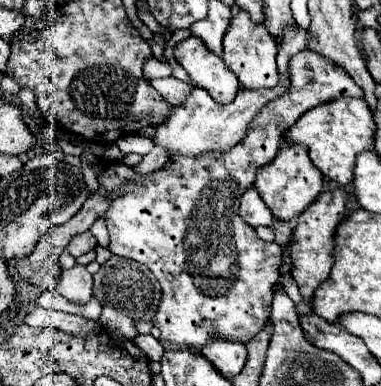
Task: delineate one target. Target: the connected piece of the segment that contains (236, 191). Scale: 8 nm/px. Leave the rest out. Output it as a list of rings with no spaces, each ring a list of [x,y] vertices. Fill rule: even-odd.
[[[299,52],[291,58],[289,70],[291,88],[251,120],[245,138],[231,150],[193,158],[173,156],[151,176],[139,176],[125,164],[103,164],[97,172],[99,192],[111,194],[105,212],[111,254],[145,264],[161,284],[163,298],[151,322],[161,330],[159,342],[165,350],[183,346],[201,352],[211,338],[245,344],[269,322],[271,288],[279,280],[283,248],[257,238],[239,216],[239,200],[253,186],[255,172],[275,158],[281,134],[301,114],[343,96],[363,98],[355,80],[317,52]]]

